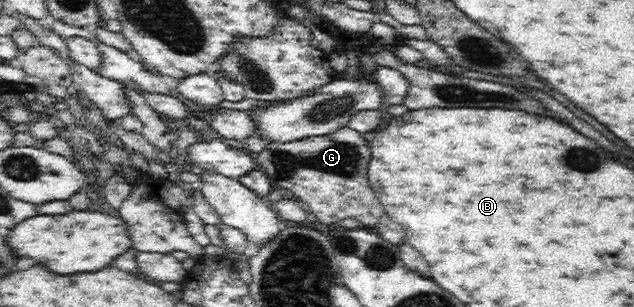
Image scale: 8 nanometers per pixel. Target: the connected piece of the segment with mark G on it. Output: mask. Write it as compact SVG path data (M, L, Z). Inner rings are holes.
M348 126L325 136L307 137L289 142L268 142L266 147L254 156L254 160L258 168L264 170L269 176L273 189L289 189L293 192L294 198L303 202L308 212L315 214L323 224L333 224L351 217L362 222L366 228L374 229L379 218L385 214L379 196L375 194L375 190L367 180L367 164L371 160L369 141L363 139L360 132Z

